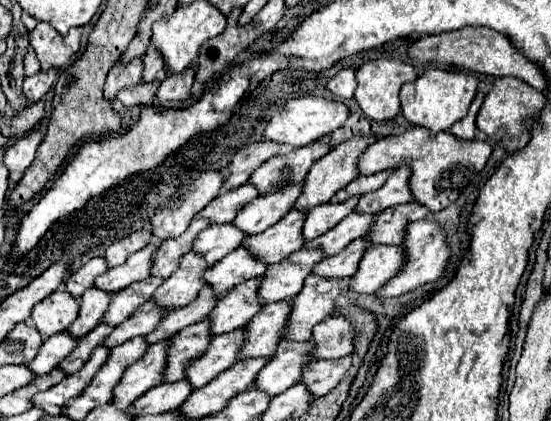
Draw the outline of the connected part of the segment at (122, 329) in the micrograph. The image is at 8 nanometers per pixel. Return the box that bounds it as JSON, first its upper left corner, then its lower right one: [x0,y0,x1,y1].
[103,301,165,349]

